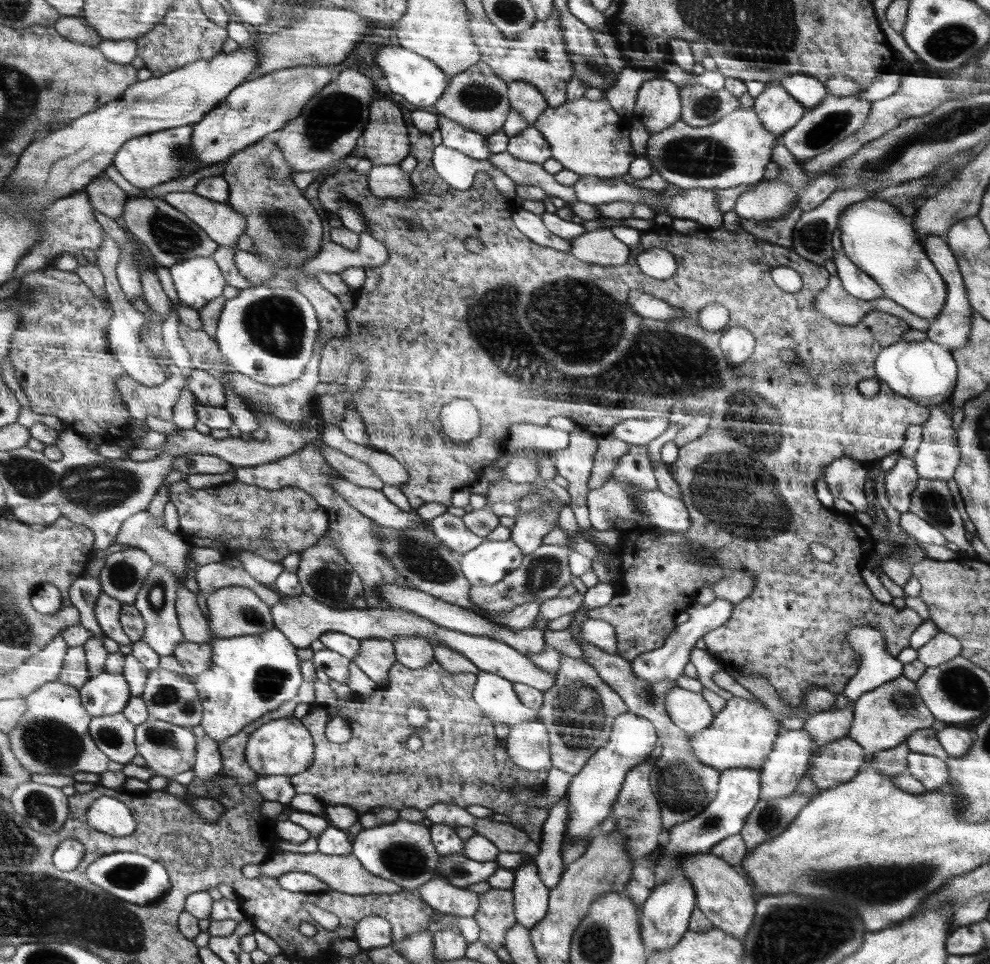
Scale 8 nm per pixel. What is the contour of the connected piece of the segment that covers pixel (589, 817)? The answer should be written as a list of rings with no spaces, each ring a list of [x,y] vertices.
[[[628,711],[615,718],[610,740],[587,762],[577,775],[573,775],[565,796],[568,801],[568,820],[563,843],[576,842],[581,838],[593,837],[598,826],[611,817],[613,804],[619,798],[627,774],[647,761],[656,741],[658,731],[651,719]]]

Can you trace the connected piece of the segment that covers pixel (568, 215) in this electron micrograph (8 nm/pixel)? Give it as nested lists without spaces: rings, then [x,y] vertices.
[[[506,151],[491,154],[488,161],[492,162],[492,165],[496,169],[500,169],[508,178],[514,180],[517,185],[540,187],[549,197],[557,196],[561,198],[566,202],[566,206],[560,210],[558,209],[555,212],[556,216],[566,221],[573,220],[575,215],[572,212],[572,205],[578,201],[574,188],[566,187],[556,182],[554,176],[548,174],[542,165],[518,160],[514,156],[510,156]]]

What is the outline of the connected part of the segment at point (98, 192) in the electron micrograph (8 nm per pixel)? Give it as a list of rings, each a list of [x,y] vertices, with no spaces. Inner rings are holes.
[[[102,175],[98,180],[93,181],[85,192],[91,195],[91,202],[95,211],[114,219],[124,217],[126,205],[132,197],[124,188],[120,188],[114,180]]]

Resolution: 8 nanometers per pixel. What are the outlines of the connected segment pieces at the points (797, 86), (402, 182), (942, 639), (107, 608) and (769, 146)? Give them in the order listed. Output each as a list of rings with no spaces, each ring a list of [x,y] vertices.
[[[792,74],[782,80],[782,85],[796,101],[800,101],[806,109],[815,107],[830,95],[826,85],[815,76],[808,74]]]
[[[373,166],[368,178],[368,190],[377,197],[409,198],[413,196],[414,188],[410,182],[411,176],[404,174],[400,166]]]
[[[941,631],[917,651],[917,660],[928,666],[940,666],[962,654],[962,643]]]
[[[104,593],[101,600],[96,604],[96,618],[100,622],[100,626],[104,629],[105,637],[112,638],[120,642],[120,645],[134,644],[123,624],[121,623],[121,612],[123,602],[113,596]]]
[[[740,107],[708,126],[693,127],[680,120],[663,132],[651,134],[645,157],[654,173],[681,190],[733,189],[763,181],[778,136],[764,128],[752,107]]]

